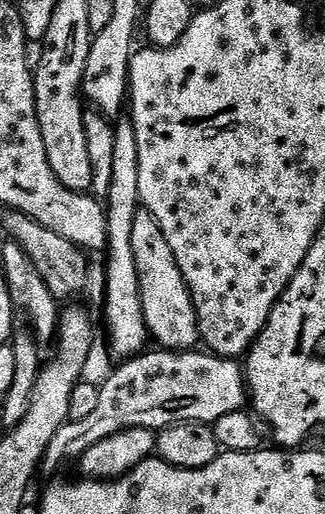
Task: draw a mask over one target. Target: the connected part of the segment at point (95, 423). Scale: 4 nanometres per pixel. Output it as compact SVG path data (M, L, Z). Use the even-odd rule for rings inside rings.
M204 349L170 351L145 350L125 359L120 368L105 383L99 384L98 405L82 421L69 419L54 433L40 462L39 474L52 475L68 462L79 460L86 449L112 434L133 431L139 427L159 433L172 423L206 423L215 425L226 413L245 410L250 399L241 364L234 359L223 359Z

